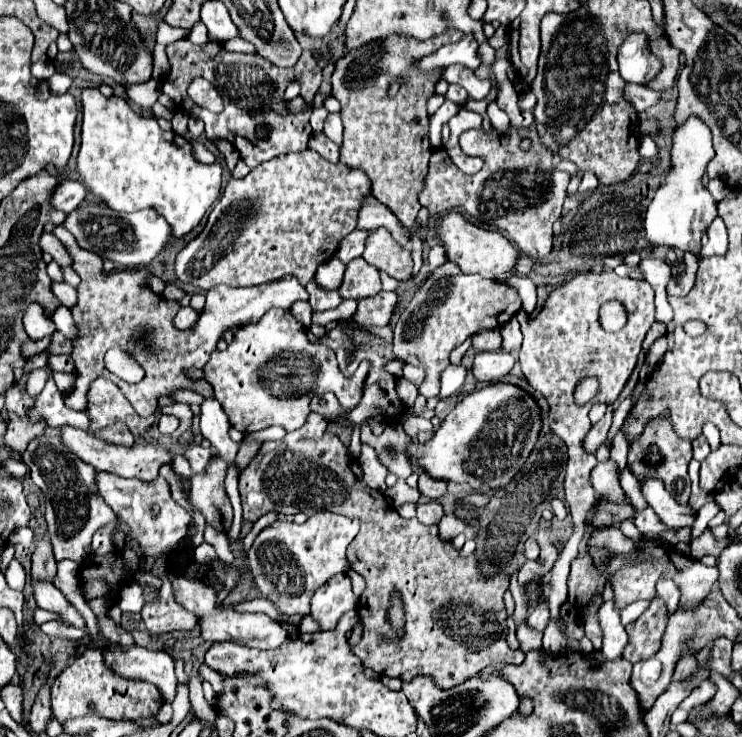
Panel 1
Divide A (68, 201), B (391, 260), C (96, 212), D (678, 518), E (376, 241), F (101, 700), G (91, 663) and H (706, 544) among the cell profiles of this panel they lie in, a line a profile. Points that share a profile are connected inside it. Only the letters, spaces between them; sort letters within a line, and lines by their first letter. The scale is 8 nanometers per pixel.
A
B E
C
D
F G
H

